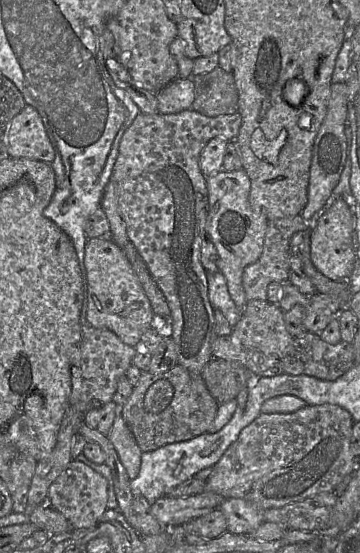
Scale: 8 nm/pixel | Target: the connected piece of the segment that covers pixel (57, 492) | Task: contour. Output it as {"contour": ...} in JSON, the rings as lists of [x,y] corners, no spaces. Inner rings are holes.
{"contour":[[[72,460],[67,468],[49,487],[47,504],[62,514],[73,529],[94,527],[104,515],[108,500],[108,482],[98,472],[78,460]]]}

